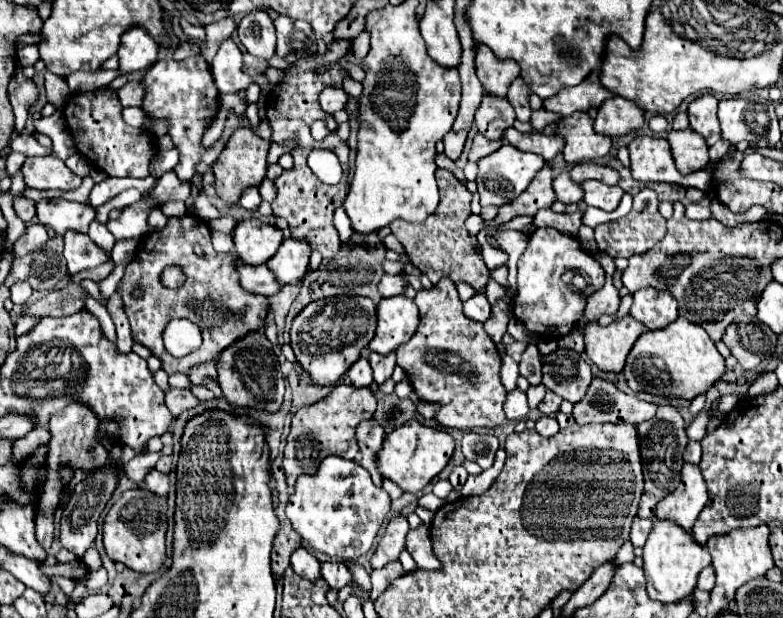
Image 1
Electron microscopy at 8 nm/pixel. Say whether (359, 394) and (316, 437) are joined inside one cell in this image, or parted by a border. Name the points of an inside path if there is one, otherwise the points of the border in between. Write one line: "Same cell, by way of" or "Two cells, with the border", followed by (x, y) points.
Same cell, by way of (344, 412), (323, 431)

